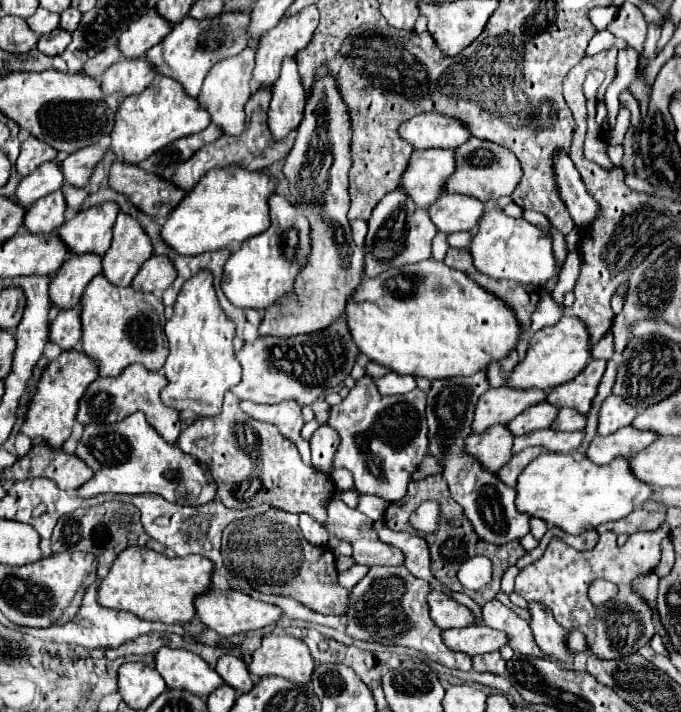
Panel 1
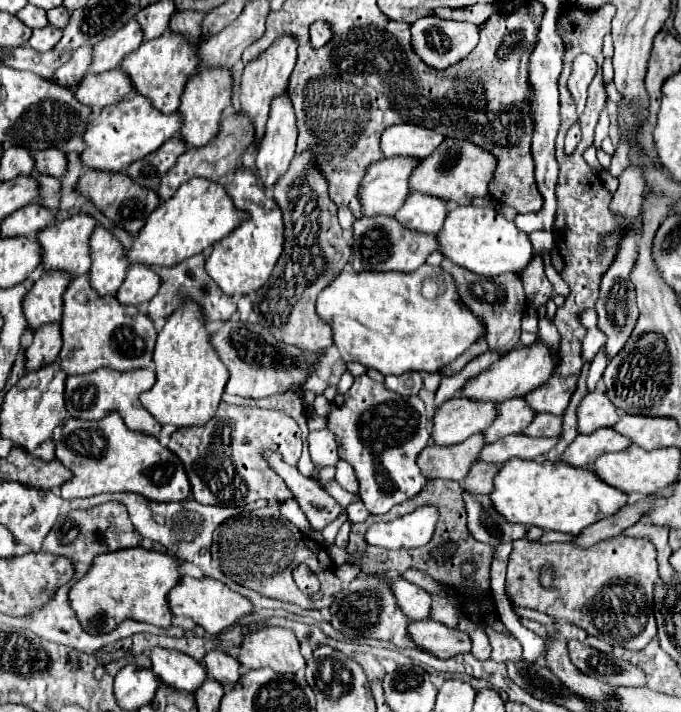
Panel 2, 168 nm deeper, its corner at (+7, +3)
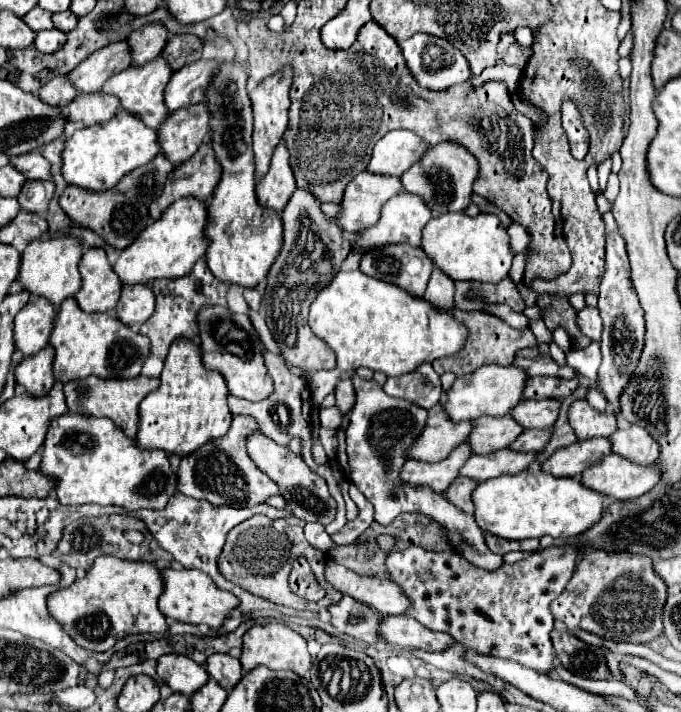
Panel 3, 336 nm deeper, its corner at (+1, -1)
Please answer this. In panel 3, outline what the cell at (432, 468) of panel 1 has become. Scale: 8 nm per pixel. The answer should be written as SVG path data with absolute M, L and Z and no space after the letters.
M460 444L460 448L454 448L446 460L440 462L418 462L410 460L400 468L400 480L410 486L428 486L434 492L446 492L450 482L458 476L458 470L470 456L470 448L466 444Z

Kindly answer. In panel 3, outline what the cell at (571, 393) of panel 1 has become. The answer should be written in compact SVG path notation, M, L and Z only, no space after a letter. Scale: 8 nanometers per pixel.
M524 400L514 406L510 416L524 428L544 428L550 430L558 418L558 400Z

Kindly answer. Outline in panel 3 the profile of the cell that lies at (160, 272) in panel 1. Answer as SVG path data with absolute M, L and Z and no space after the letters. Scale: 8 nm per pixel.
M146 284L124 286L116 306L116 318L126 326L144 324L154 312L154 294Z

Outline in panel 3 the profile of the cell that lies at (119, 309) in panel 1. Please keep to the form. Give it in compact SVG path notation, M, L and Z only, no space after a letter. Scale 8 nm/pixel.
M66 298L54 318L50 346L54 348L52 374L56 382L82 380L86 376L98 378L134 378L140 374L144 360L150 354L150 340L146 336L134 334L126 324L116 320L106 312L86 314L78 308L74 298Z

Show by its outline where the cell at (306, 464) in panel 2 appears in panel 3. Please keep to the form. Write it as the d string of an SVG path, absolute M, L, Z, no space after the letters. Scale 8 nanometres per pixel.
M264 350L264 364L268 366L268 372L274 380L274 392L266 398L266 400L260 400L260 402L248 402L248 400L234 400L234 396L228 396L228 408L232 414L240 414L240 416L252 416L262 434L270 436L274 440L274 422L278 422L278 434L286 434L286 438L300 438L302 440L302 458L304 462L318 474L322 476L326 482L328 482L328 490L332 494L332 498L336 500L338 504L338 510L336 510L336 518L326 526L326 532L328 534L334 534L338 532L348 520L346 520L346 508L344 508L344 498L340 494L340 486L338 482L334 480L332 476L332 470L328 464L316 464L312 460L312 454L310 454L310 446L312 446L312 426L310 426L310 410L312 410L312 396L310 396L310 390L308 390L308 382L300 376L294 376L290 374L290 370L286 368L282 356L276 356L268 350Z

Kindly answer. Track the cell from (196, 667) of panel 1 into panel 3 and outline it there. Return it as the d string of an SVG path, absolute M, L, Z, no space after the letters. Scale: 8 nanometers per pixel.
M164 654L158 658L158 676L174 692L192 696L208 682L208 672L192 658L182 654Z

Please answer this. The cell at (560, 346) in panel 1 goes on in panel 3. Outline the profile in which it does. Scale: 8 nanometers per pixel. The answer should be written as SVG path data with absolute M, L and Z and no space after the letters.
M496 364L482 366L472 374L456 378L456 382L446 392L446 402L442 404L442 408L452 422L462 420L472 422L480 416L504 416L514 408L514 404L520 402L526 380L528 380L526 372L516 366L496 366Z

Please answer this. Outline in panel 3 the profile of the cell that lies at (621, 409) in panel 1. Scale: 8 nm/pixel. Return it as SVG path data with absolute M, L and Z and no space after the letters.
M576 400L568 408L568 422L574 428L578 440L604 436L608 438L616 430L616 416L614 414L600 414L590 408L586 400Z

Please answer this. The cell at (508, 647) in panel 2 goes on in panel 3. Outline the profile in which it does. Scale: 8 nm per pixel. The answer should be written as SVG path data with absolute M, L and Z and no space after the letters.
M552 546L528 558L486 572L476 568L454 550L428 552L424 548L392 550L384 562L388 580L398 584L410 598L408 616L416 618L430 630L450 634L466 650L516 660L522 666L542 674L552 674L554 648L550 642L552 612L550 602L558 598L576 566L578 548Z

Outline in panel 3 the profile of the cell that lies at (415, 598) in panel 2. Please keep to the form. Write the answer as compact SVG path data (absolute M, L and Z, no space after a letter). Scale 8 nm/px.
M332 560L326 564L326 580L338 592L352 596L366 606L372 606L382 616L406 614L410 608L410 600L390 580L378 576L360 576Z

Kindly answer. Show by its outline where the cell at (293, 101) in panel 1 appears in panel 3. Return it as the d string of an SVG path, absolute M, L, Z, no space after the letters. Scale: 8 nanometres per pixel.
M284 140L278 144L268 174L256 184L256 198L264 208L272 208L276 212L282 212L286 202L296 190L296 182L292 176L292 168L288 164L288 150Z

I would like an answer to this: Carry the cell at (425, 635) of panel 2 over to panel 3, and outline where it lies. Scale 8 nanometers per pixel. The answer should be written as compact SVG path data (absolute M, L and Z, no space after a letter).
M384 616L378 626L378 634L384 642L402 646L402 648L420 648L420 650L446 650L452 640L450 634L434 632L410 616Z

